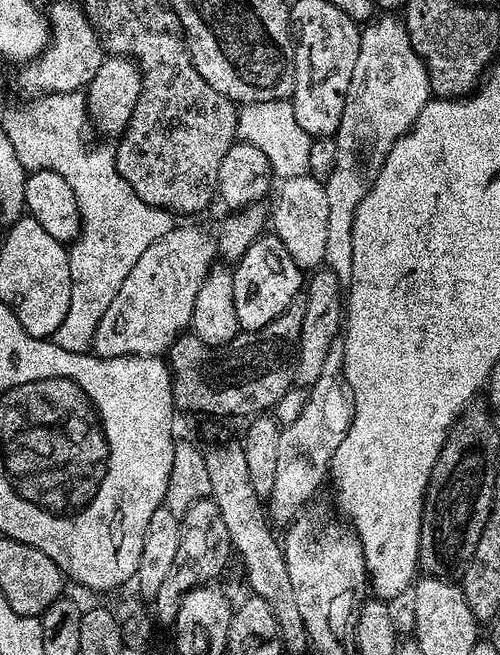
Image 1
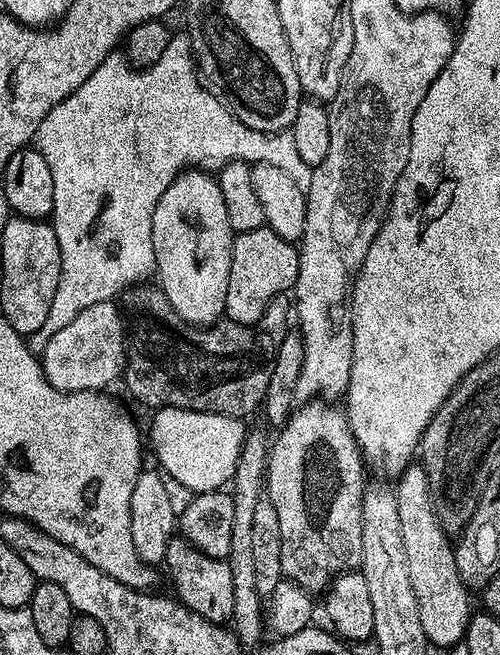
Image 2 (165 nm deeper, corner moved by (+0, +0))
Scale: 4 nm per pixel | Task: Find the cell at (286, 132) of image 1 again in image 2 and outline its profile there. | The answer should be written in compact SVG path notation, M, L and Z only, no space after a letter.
M184 34L173 35L162 58L148 68L134 67L124 54L107 56L70 98L58 102L58 106L42 118L34 147L42 154L46 166L50 166L50 175L54 177L50 223L60 251L60 281L58 290L54 290L50 315L26 340L28 349L37 354L43 353L46 342L54 338L62 326L74 322L86 306L115 301L124 289L143 285L147 281L144 279L155 273L154 206L158 206L158 198L166 194L170 182L185 170L216 174L232 160L244 160L250 165L269 164L286 170L286 174L305 190L310 186L313 170L302 162L291 131L263 132L246 126L206 87L192 55L192 41Z

